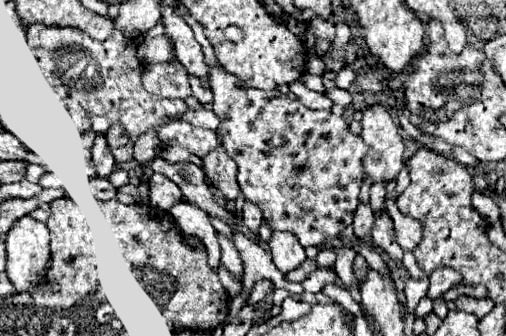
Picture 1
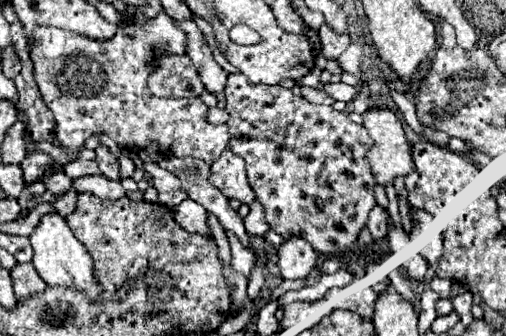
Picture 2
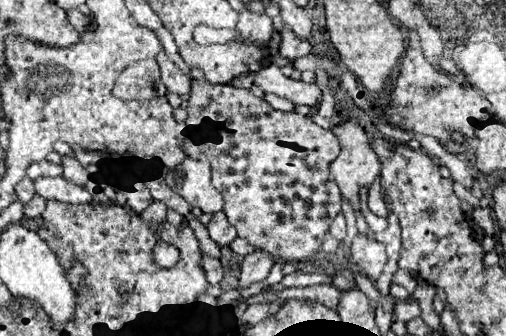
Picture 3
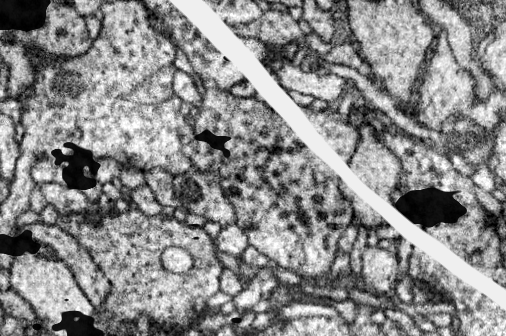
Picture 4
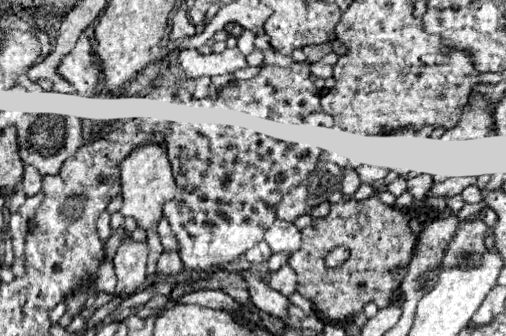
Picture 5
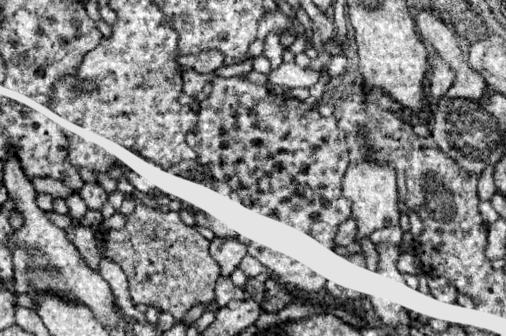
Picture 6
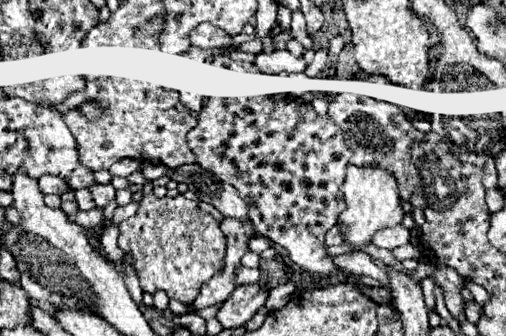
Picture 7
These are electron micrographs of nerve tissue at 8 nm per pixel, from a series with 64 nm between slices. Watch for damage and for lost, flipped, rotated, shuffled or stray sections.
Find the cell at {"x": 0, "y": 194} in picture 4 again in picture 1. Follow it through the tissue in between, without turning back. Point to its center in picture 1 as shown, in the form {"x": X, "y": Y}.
{"x": 7, "y": 172}

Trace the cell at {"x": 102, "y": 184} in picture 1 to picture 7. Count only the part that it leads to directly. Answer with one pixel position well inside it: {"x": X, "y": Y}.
{"x": 51, "y": 185}

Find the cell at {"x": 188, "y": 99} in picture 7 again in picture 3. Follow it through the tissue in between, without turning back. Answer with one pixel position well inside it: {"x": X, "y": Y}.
{"x": 178, "y": 83}

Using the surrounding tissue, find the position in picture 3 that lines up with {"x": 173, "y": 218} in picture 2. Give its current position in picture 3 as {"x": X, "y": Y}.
{"x": 139, "y": 224}

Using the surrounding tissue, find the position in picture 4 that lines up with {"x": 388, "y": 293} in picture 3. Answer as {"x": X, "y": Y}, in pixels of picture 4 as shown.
{"x": 399, "y": 303}

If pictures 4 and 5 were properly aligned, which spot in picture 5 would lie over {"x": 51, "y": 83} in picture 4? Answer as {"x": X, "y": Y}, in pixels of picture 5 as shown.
{"x": 465, "y": 58}

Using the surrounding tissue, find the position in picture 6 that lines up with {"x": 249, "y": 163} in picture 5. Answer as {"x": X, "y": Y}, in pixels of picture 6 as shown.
{"x": 269, "y": 162}

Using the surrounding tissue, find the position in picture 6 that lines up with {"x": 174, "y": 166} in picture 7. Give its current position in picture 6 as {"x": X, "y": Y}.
{"x": 172, "y": 164}

